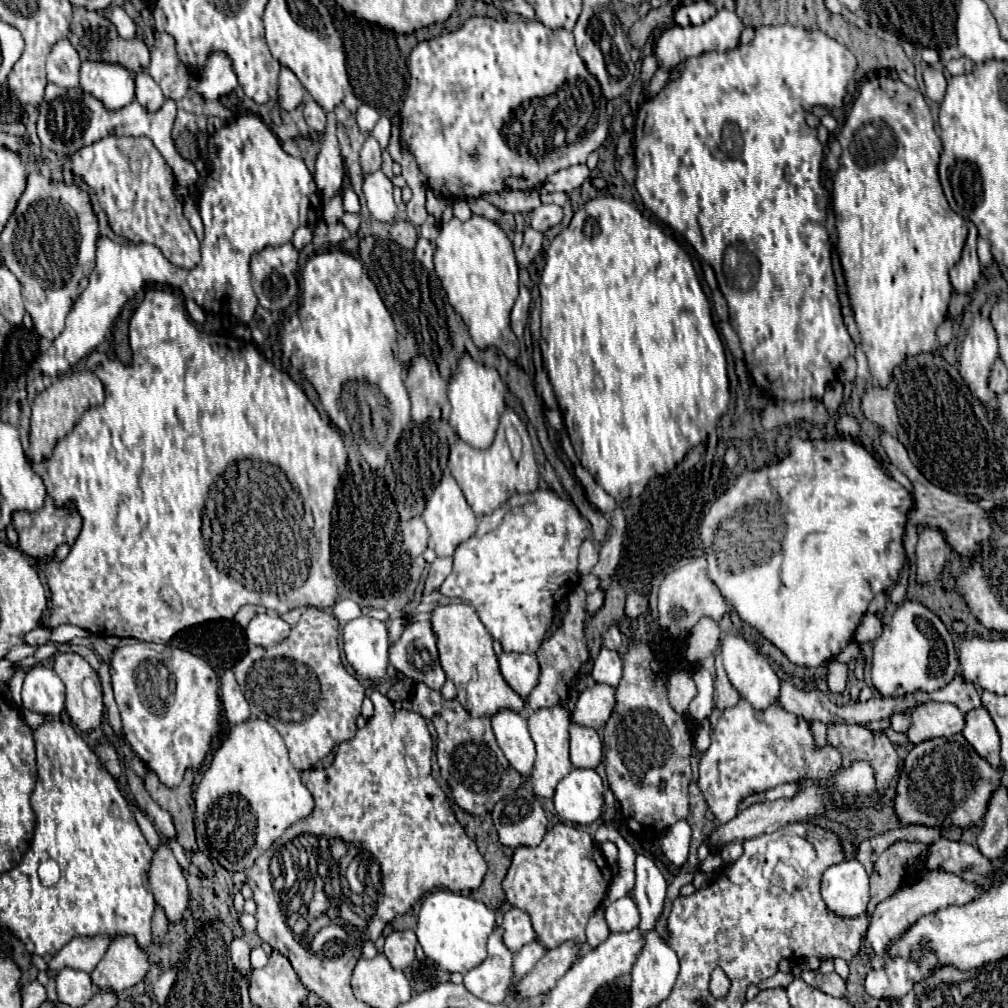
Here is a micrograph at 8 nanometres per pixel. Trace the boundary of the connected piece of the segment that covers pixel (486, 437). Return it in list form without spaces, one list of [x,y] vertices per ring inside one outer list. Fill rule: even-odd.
[[[464,354],[460,358],[456,374],[452,376],[450,386],[448,386],[448,396],[450,396],[450,404],[452,404],[448,422],[454,428],[454,432],[472,448],[484,450],[492,444],[492,440],[496,436],[500,414],[506,408],[504,392],[506,392],[506,386],[494,368],[474,362],[468,354]]]

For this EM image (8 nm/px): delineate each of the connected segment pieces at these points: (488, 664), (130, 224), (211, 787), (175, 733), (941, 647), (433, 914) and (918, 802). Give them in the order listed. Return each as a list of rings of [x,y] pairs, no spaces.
[[[466,602],[440,604],[432,610],[432,626],[438,636],[440,664],[446,676],[456,686],[456,700],[472,716],[494,716],[500,710],[522,712],[524,700],[506,684],[500,674],[498,660],[492,650],[492,636],[476,616],[476,610]]]
[[[106,136],[94,144],[78,150],[74,156],[70,156],[66,160],[66,166],[72,170],[72,174],[80,176],[90,188],[94,188],[94,192],[100,200],[100,206],[106,212],[108,222],[116,234],[118,234],[118,224],[120,224],[122,236],[126,236],[134,244],[148,242],[148,244],[158,246],[162,250],[162,254],[175,266],[192,269],[200,262],[200,241],[196,238],[194,230],[190,228],[188,220],[182,216],[182,202],[174,194],[174,186],[172,186],[174,174],[172,174],[170,166],[166,164],[166,160],[156,150],[156,146],[152,144],[152,140],[148,140],[146,136],[140,136],[140,138]]]
[[[250,718],[230,728],[194,792],[196,812],[206,808],[210,856],[228,872],[248,870],[294,822],[310,816],[314,798],[290,764],[282,736],[264,720]]]
[[[138,642],[132,646],[118,646],[110,662],[110,676],[114,686],[114,698],[120,708],[124,736],[130,742],[134,754],[160,778],[168,788],[182,782],[188,768],[200,768],[206,760],[212,738],[220,734],[220,696],[218,696],[218,676],[206,660],[194,656],[186,650],[172,648],[168,644]]]
[[[902,602],[886,630],[874,640],[872,684],[882,698],[906,696],[908,692],[934,692],[952,682],[958,672],[954,642],[942,620],[920,602]]]
[[[438,890],[422,902],[416,936],[424,954],[442,970],[466,974],[486,960],[486,940],[494,928],[496,916],[482,902],[450,890]]]
[[[962,734],[924,740],[906,756],[904,770],[896,786],[896,814],[906,826],[978,826],[988,810],[992,792],[1002,784],[1000,780],[1002,772],[992,768]]]

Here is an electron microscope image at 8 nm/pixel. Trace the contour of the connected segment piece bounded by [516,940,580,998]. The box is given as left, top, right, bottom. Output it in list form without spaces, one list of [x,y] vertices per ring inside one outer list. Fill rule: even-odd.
[[[566,940],[558,948],[548,950],[542,960],[536,964],[536,968],[522,978],[516,992],[522,998],[534,998],[542,992],[550,992],[556,982],[570,970],[570,966],[578,960],[580,946],[572,940]]]

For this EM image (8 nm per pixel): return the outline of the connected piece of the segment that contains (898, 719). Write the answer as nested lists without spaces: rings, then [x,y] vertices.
[[[908,708],[906,712],[896,712],[896,716],[890,716],[890,726],[892,726],[892,730],[896,730],[896,732],[906,732],[908,728],[910,728],[910,724],[912,724],[912,712],[914,712],[914,708]]]

